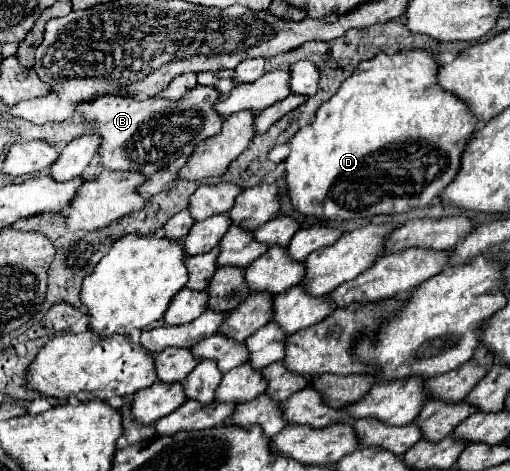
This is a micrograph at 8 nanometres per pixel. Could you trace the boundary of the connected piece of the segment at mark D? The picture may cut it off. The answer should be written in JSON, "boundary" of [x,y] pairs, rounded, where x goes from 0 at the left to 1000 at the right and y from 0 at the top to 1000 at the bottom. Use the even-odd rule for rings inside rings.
{"boundary":[[[802,106],[802,110],[767,115],[767,119],[747,110],[727,127],[704,132],[700,149],[669,178],[661,200],[645,208],[637,221],[629,221],[629,229],[618,242],[618,255],[606,268],[590,272],[567,297],[571,327],[563,331],[559,352],[563,352],[563,395],[567,395],[567,416],[571,416],[575,437],[598,459],[622,459],[637,467],[684,467],[684,463],[724,463],[735,454],[782,454],[782,450],[802,450],[810,442],[849,433],[865,416],[869,399],[876,399],[876,391],[884,391],[888,378],[896,374],[900,352],[904,352],[904,331],[939,263],[939,251],[927,238],[920,238],[916,221],[900,204],[869,191],[857,178],[857,153],[861,153],[857,119],[837,106]]]}

